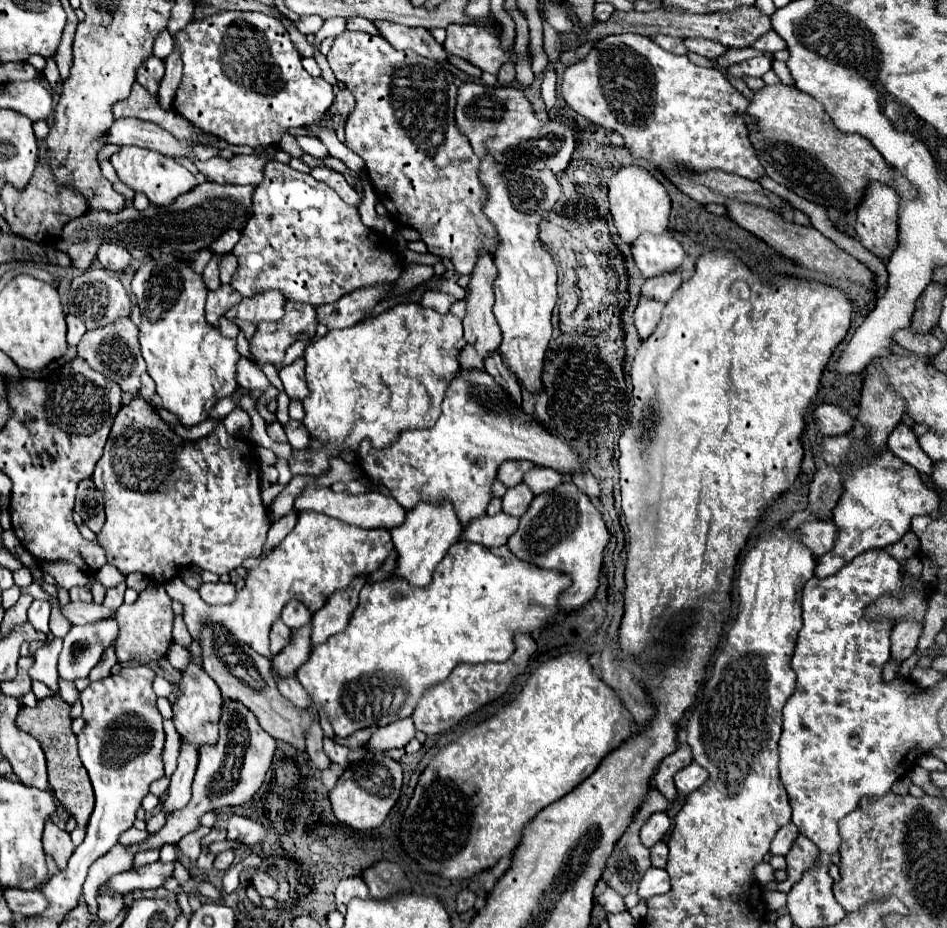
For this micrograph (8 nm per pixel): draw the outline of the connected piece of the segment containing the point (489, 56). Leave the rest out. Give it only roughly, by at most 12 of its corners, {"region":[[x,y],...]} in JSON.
{"region":[[474,25],[446,27],[444,47],[492,75],[516,61]]}

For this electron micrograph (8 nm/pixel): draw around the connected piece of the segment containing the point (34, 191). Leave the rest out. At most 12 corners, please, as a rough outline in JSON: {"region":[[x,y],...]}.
{"region":[[46,143],[30,183],[2,187],[4,217],[18,235],[58,239],[88,199],[54,179]]}

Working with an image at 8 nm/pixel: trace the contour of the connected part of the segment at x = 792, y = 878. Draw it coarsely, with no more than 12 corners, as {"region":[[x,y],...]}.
{"region":[[798,833],[786,855],[788,879],[770,882],[764,892],[788,893],[806,869],[816,863],[818,847]]}

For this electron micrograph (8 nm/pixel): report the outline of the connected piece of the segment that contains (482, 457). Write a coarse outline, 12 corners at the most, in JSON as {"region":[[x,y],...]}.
{"region":[[462,369],[434,427],[356,459],[412,509],[450,499],[484,515],[502,461],[566,479],[582,455],[516,405]]}

